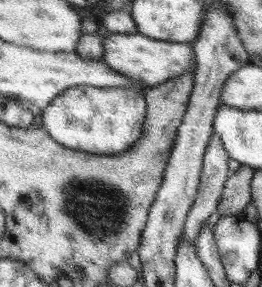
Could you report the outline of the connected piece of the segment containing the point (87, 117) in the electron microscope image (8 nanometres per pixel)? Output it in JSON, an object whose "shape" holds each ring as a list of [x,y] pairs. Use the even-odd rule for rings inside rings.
{"shape":[[[81,85],[59,93],[47,108],[41,110],[42,127],[62,146],[96,155],[118,155],[129,150],[139,140],[146,112],[146,98],[137,89]]]}

